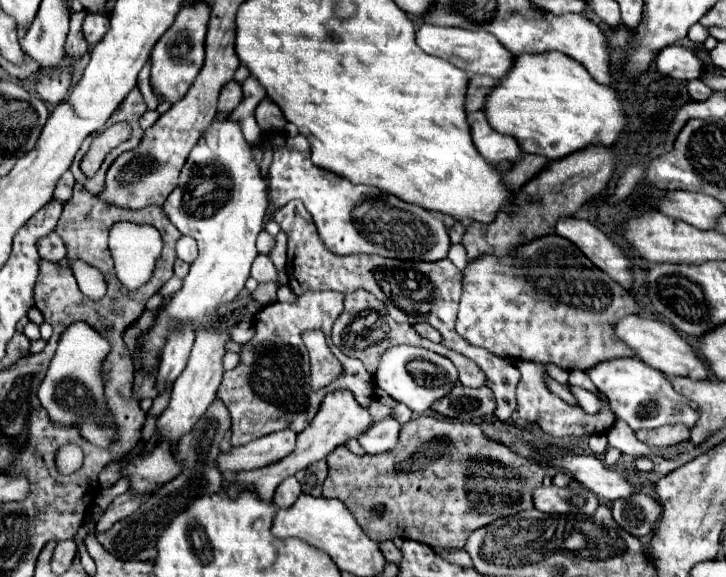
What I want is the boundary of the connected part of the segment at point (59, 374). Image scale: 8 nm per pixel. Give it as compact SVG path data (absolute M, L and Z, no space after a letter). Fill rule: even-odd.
M74 322L68 330L64 330L56 356L52 358L48 374L38 390L38 398L48 410L52 422L80 426L82 436L100 448L106 448L114 438L112 418L108 416L100 378L100 364L108 350L110 344L96 330L84 322Z

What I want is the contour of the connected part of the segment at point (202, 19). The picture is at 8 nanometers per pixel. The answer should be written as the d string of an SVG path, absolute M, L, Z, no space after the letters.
M198 2L194 6L184 6L172 28L156 42L152 50L152 74L150 84L152 90L166 102L178 102L186 96L188 88L192 86L194 78L198 76L202 64L204 64L204 38L206 38L206 26L208 26L208 6L206 2Z

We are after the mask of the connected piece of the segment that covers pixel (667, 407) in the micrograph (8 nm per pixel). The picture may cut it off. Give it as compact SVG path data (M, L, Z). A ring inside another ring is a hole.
M616 358L608 362L600 362L588 370L584 370L594 386L606 394L612 400L612 412L618 420L624 420L634 432L640 428L658 428L664 424L688 424L690 428L698 420L696 408L666 380L666 376L646 364L638 358ZM628 396L628 400L624 400ZM624 412L636 412L630 416L624 416Z

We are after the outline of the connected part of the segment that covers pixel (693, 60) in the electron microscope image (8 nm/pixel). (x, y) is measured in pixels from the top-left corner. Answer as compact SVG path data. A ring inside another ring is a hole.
M666 46L658 58L656 68L662 76L668 76L676 82L688 82L692 78L700 78L702 74L702 60L690 46Z

